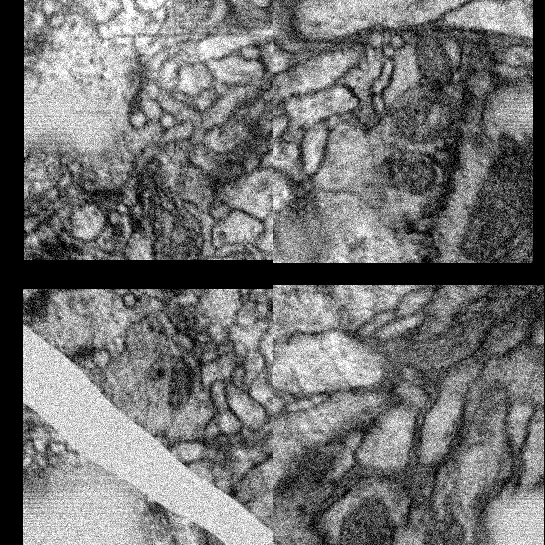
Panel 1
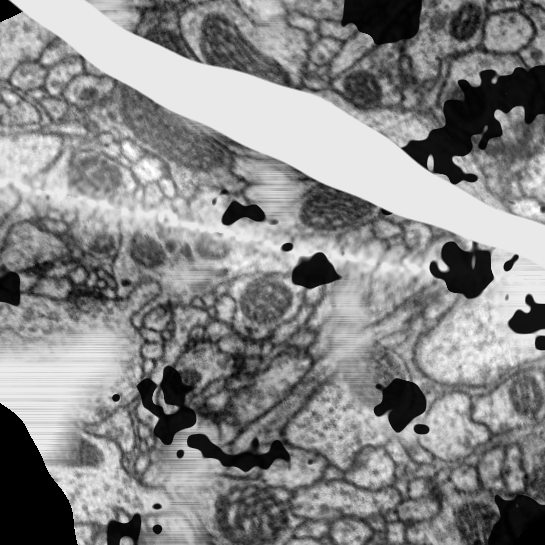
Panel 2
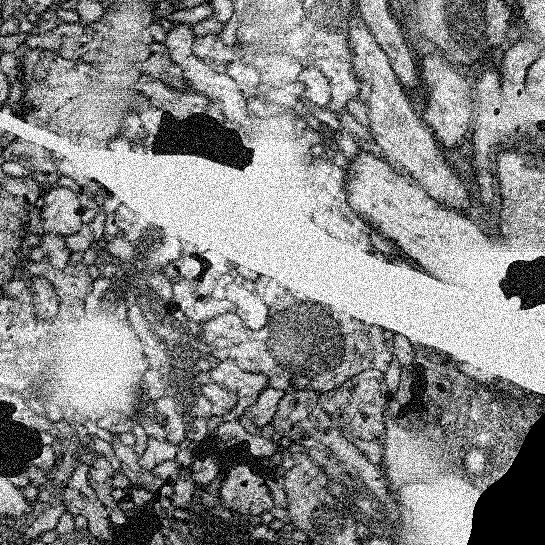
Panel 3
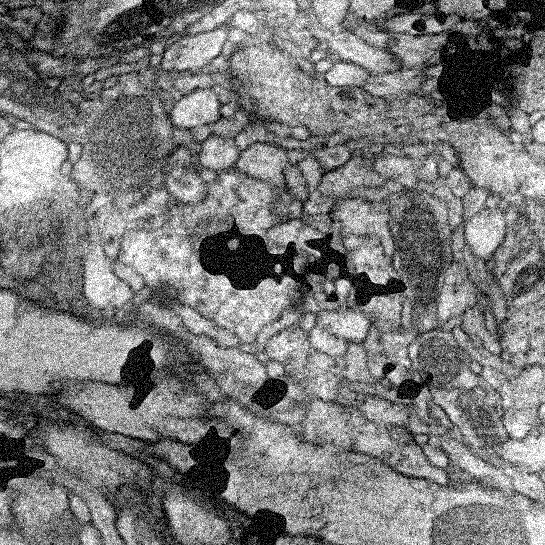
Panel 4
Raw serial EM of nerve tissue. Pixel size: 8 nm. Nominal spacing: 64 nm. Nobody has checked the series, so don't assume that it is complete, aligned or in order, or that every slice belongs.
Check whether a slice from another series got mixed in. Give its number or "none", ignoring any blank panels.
2

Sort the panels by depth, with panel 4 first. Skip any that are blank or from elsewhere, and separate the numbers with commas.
4, 3, 1

